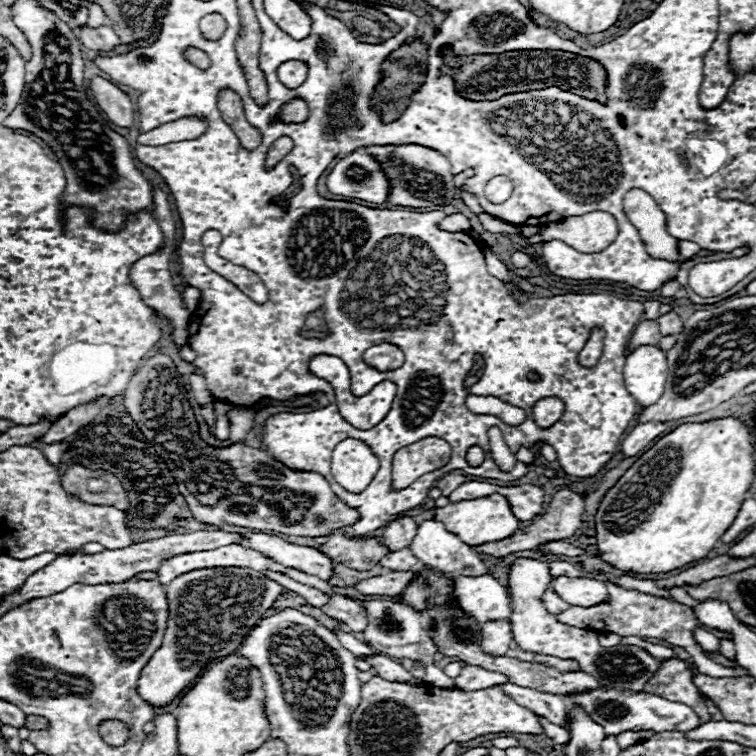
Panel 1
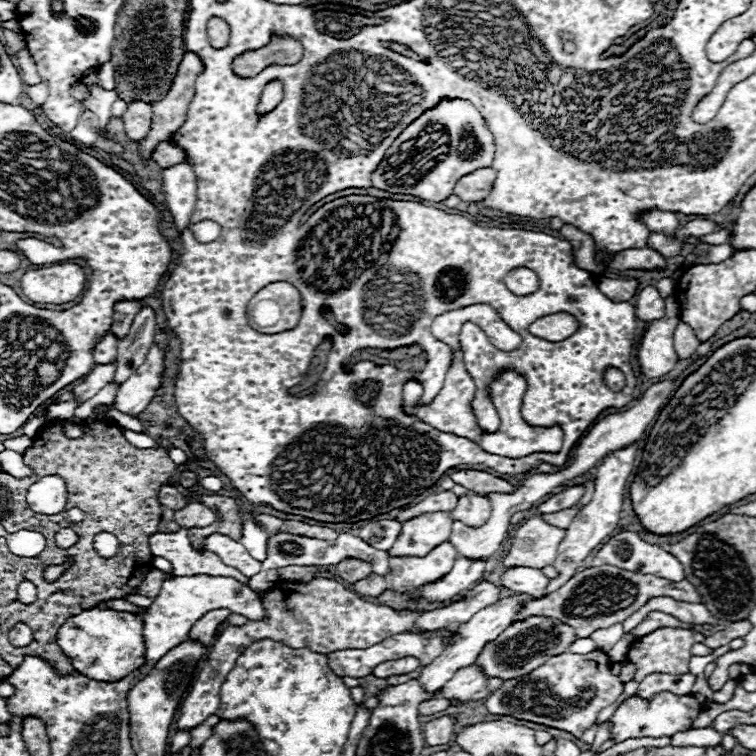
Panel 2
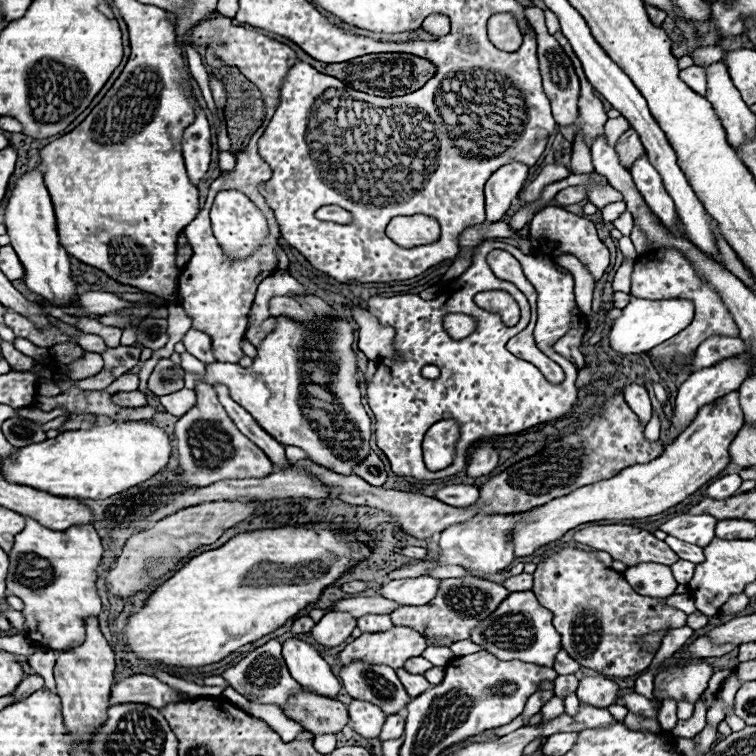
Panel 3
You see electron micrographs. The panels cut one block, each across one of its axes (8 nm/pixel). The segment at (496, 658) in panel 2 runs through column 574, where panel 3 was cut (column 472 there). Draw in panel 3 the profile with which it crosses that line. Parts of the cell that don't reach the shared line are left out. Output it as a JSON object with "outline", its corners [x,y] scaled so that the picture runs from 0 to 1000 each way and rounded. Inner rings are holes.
{"outline":[[[677,783],[664,799],[648,812],[632,831],[627,831],[624,849],[635,852],[640,860],[653,862],[664,873],[690,873],[704,878],[722,878],[730,884],[733,868],[741,860],[741,841],[730,828],[730,810],[714,802],[706,783]]]}

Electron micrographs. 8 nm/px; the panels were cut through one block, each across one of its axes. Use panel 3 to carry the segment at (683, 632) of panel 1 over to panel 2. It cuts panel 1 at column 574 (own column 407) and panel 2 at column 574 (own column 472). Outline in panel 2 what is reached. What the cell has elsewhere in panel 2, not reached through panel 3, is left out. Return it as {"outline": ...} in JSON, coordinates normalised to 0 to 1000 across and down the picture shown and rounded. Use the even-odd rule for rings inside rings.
{"outline":[[[791,749],[791,751],[778,751],[772,757],[765,757],[757,762],[743,778],[735,783],[725,786],[717,794],[698,796],[680,820],[690,820],[696,815],[725,815],[725,817],[738,817],[749,825],[754,825],[765,844],[778,844],[783,836],[804,831],[815,823],[825,823],[833,812],[839,812],[844,804],[849,804],[862,788],[886,788],[892,794],[902,796],[929,796],[929,788],[923,780],[910,767],[889,770],[889,767],[876,767],[860,759],[841,759],[841,757],[828,757],[812,749]]]}

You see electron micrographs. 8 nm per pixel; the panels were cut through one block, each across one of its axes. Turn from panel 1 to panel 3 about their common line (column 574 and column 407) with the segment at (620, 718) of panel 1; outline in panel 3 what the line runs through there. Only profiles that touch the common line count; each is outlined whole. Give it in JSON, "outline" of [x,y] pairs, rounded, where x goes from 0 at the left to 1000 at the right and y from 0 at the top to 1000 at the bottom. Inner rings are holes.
{"outline":[[[468,876],[450,884],[450,899],[466,923],[492,929],[513,947],[526,944],[542,929],[542,921],[529,905],[524,886],[516,881]]]}

